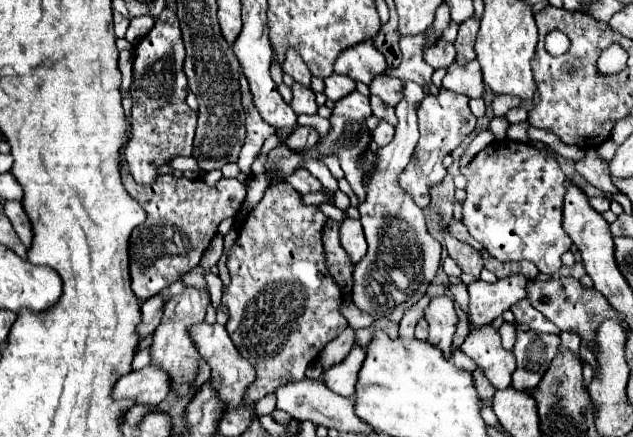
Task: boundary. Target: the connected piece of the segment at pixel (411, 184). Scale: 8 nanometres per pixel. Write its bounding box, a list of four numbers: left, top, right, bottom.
[398,89,476,209]

